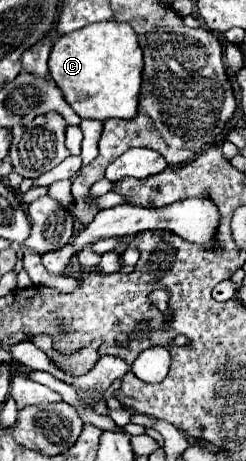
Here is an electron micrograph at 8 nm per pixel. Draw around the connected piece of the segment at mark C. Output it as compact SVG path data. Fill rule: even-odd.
M117 21L91 23L69 35L61 35L49 57L49 73L53 81L81 119L133 119L137 115L141 71L143 53L137 35L129 23Z

